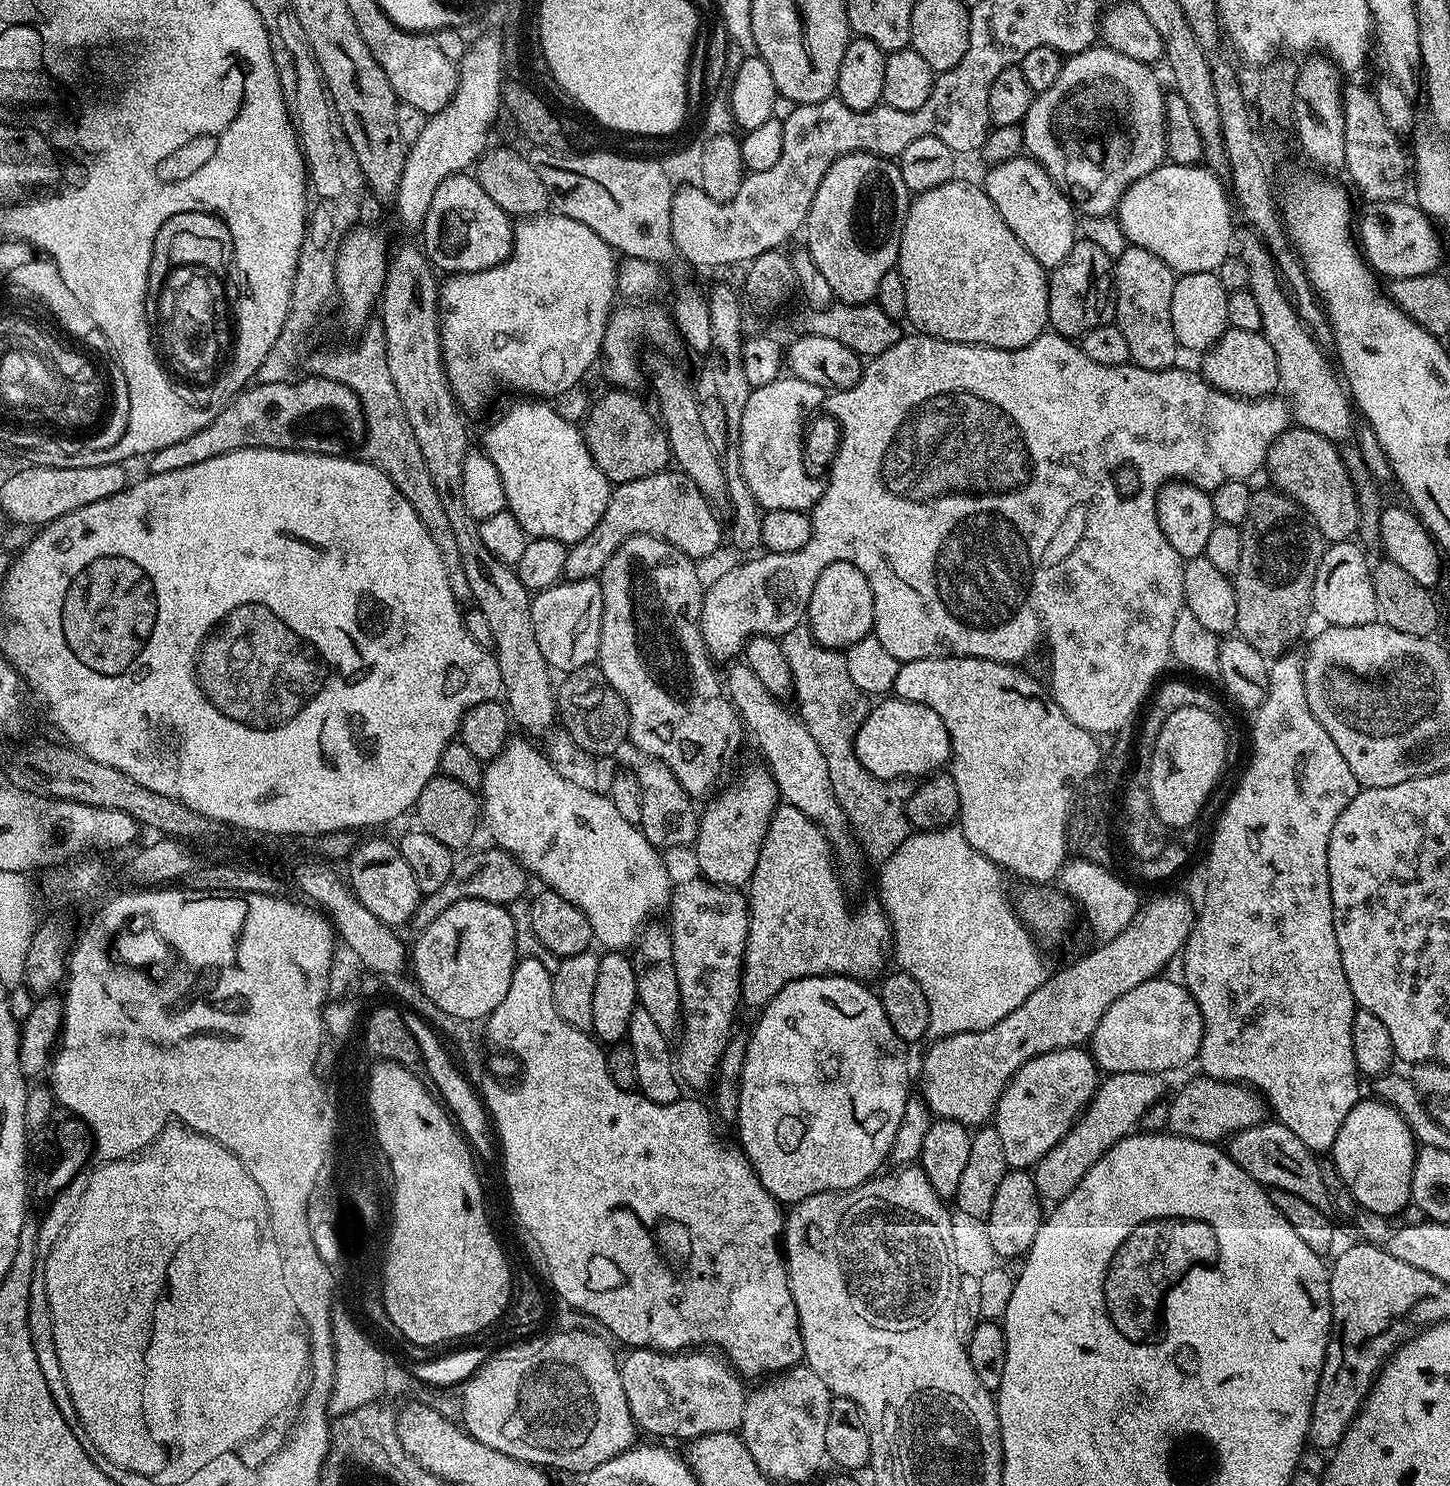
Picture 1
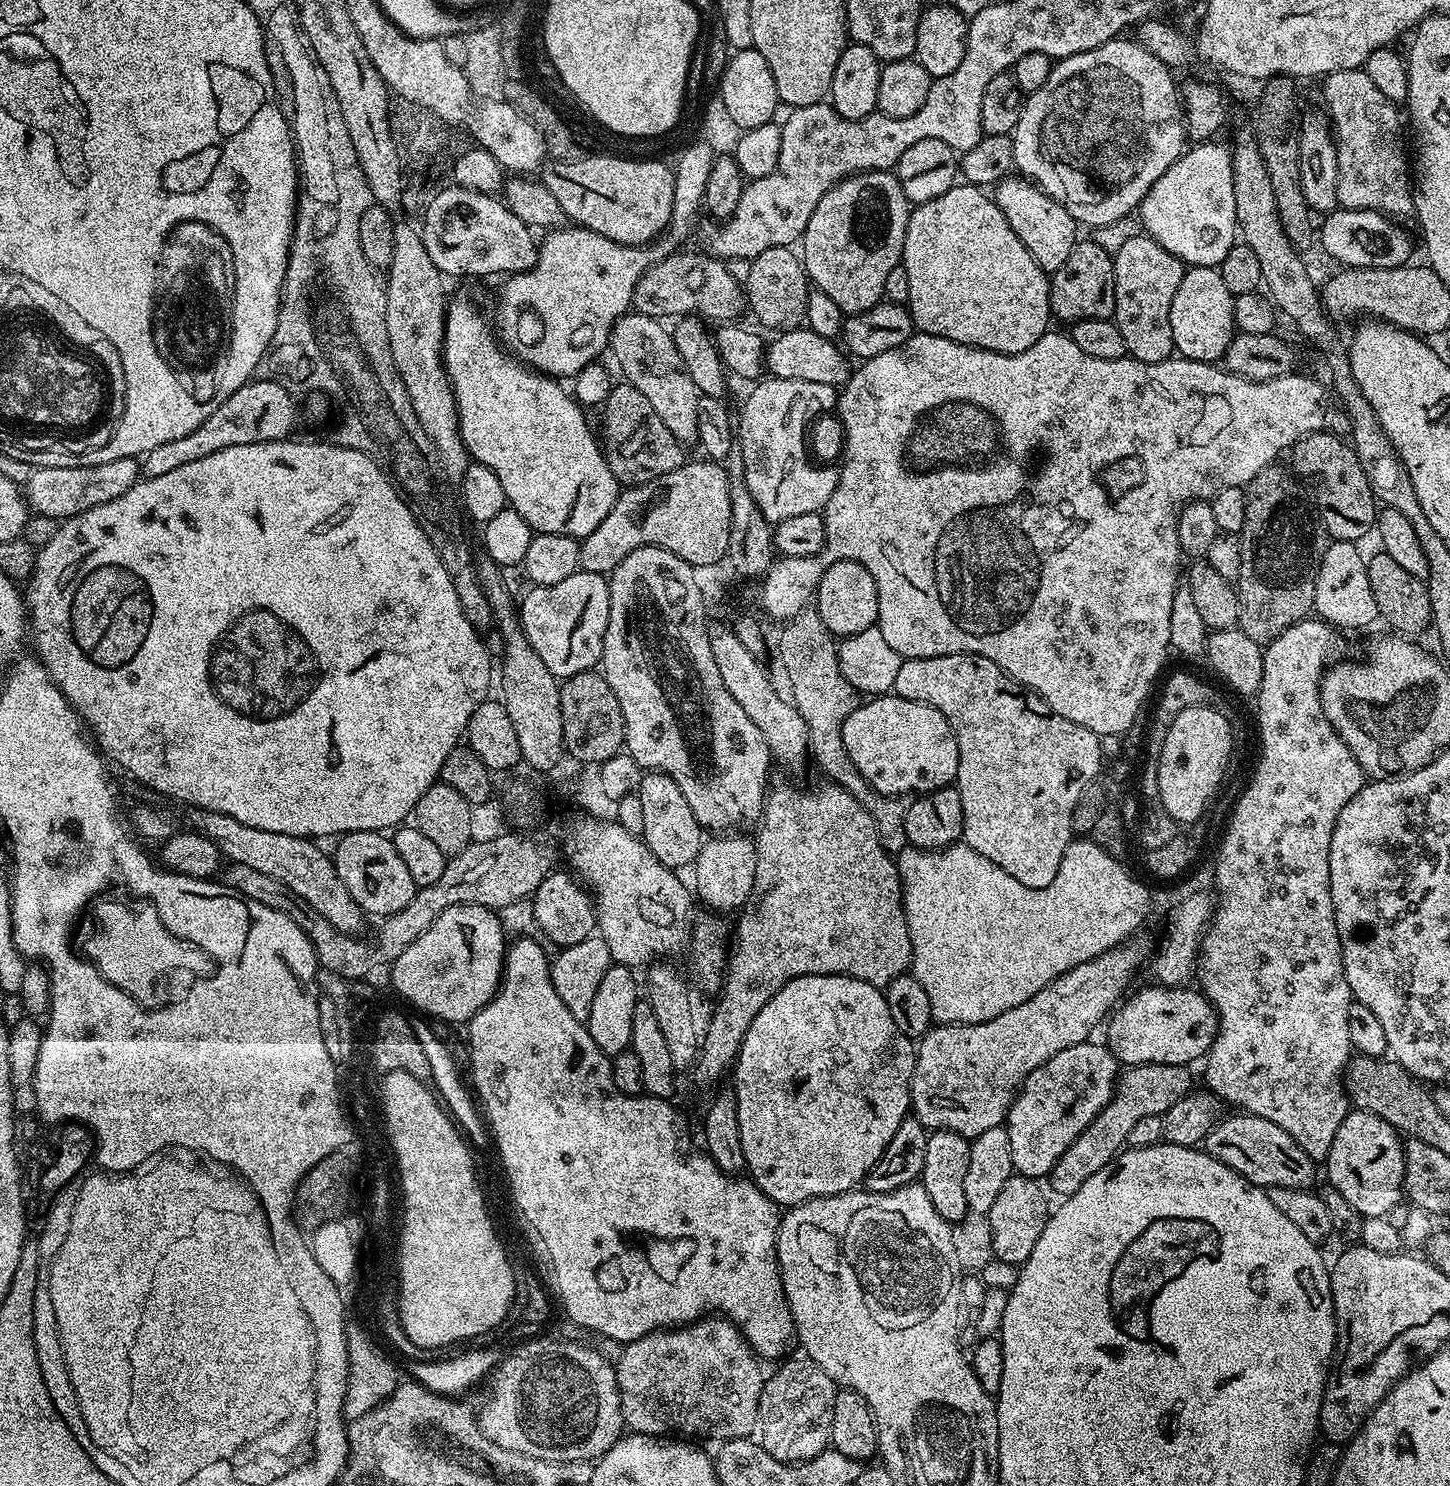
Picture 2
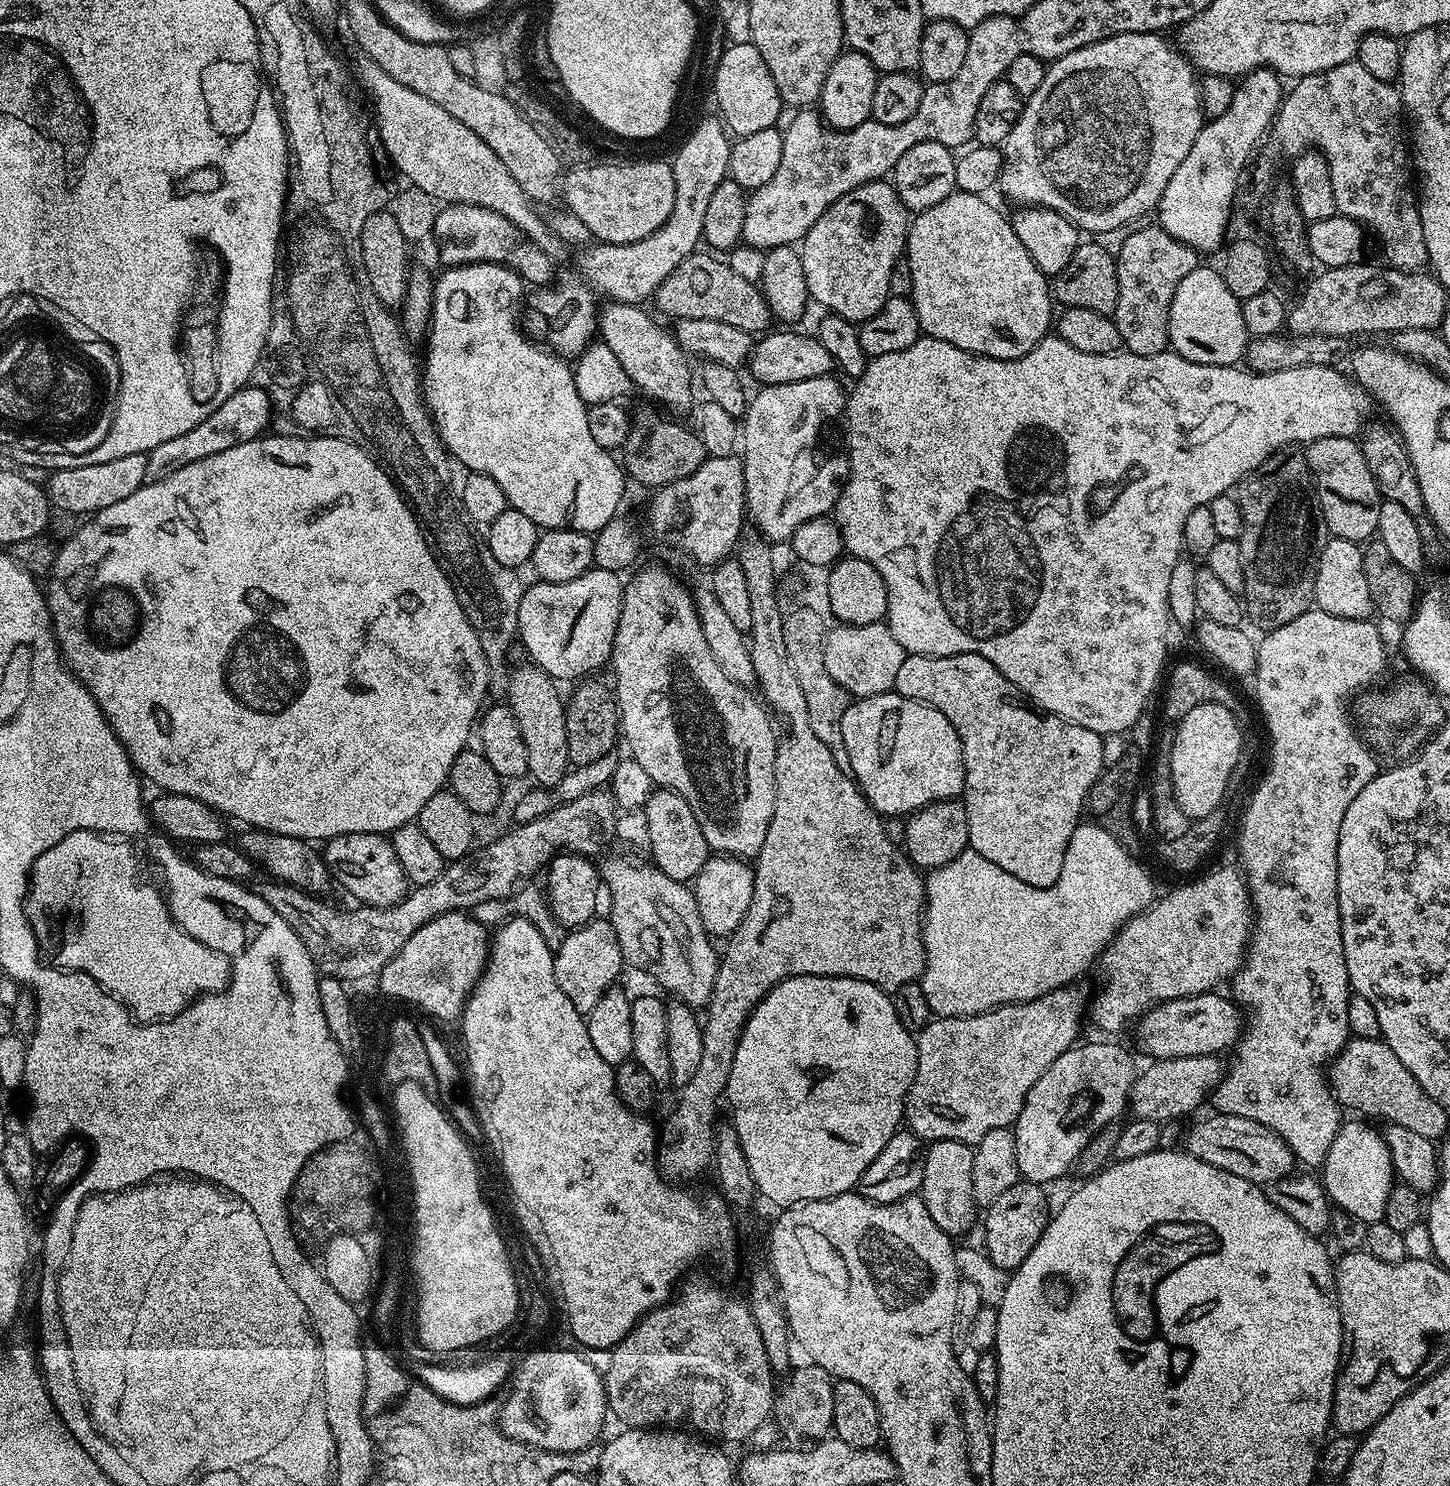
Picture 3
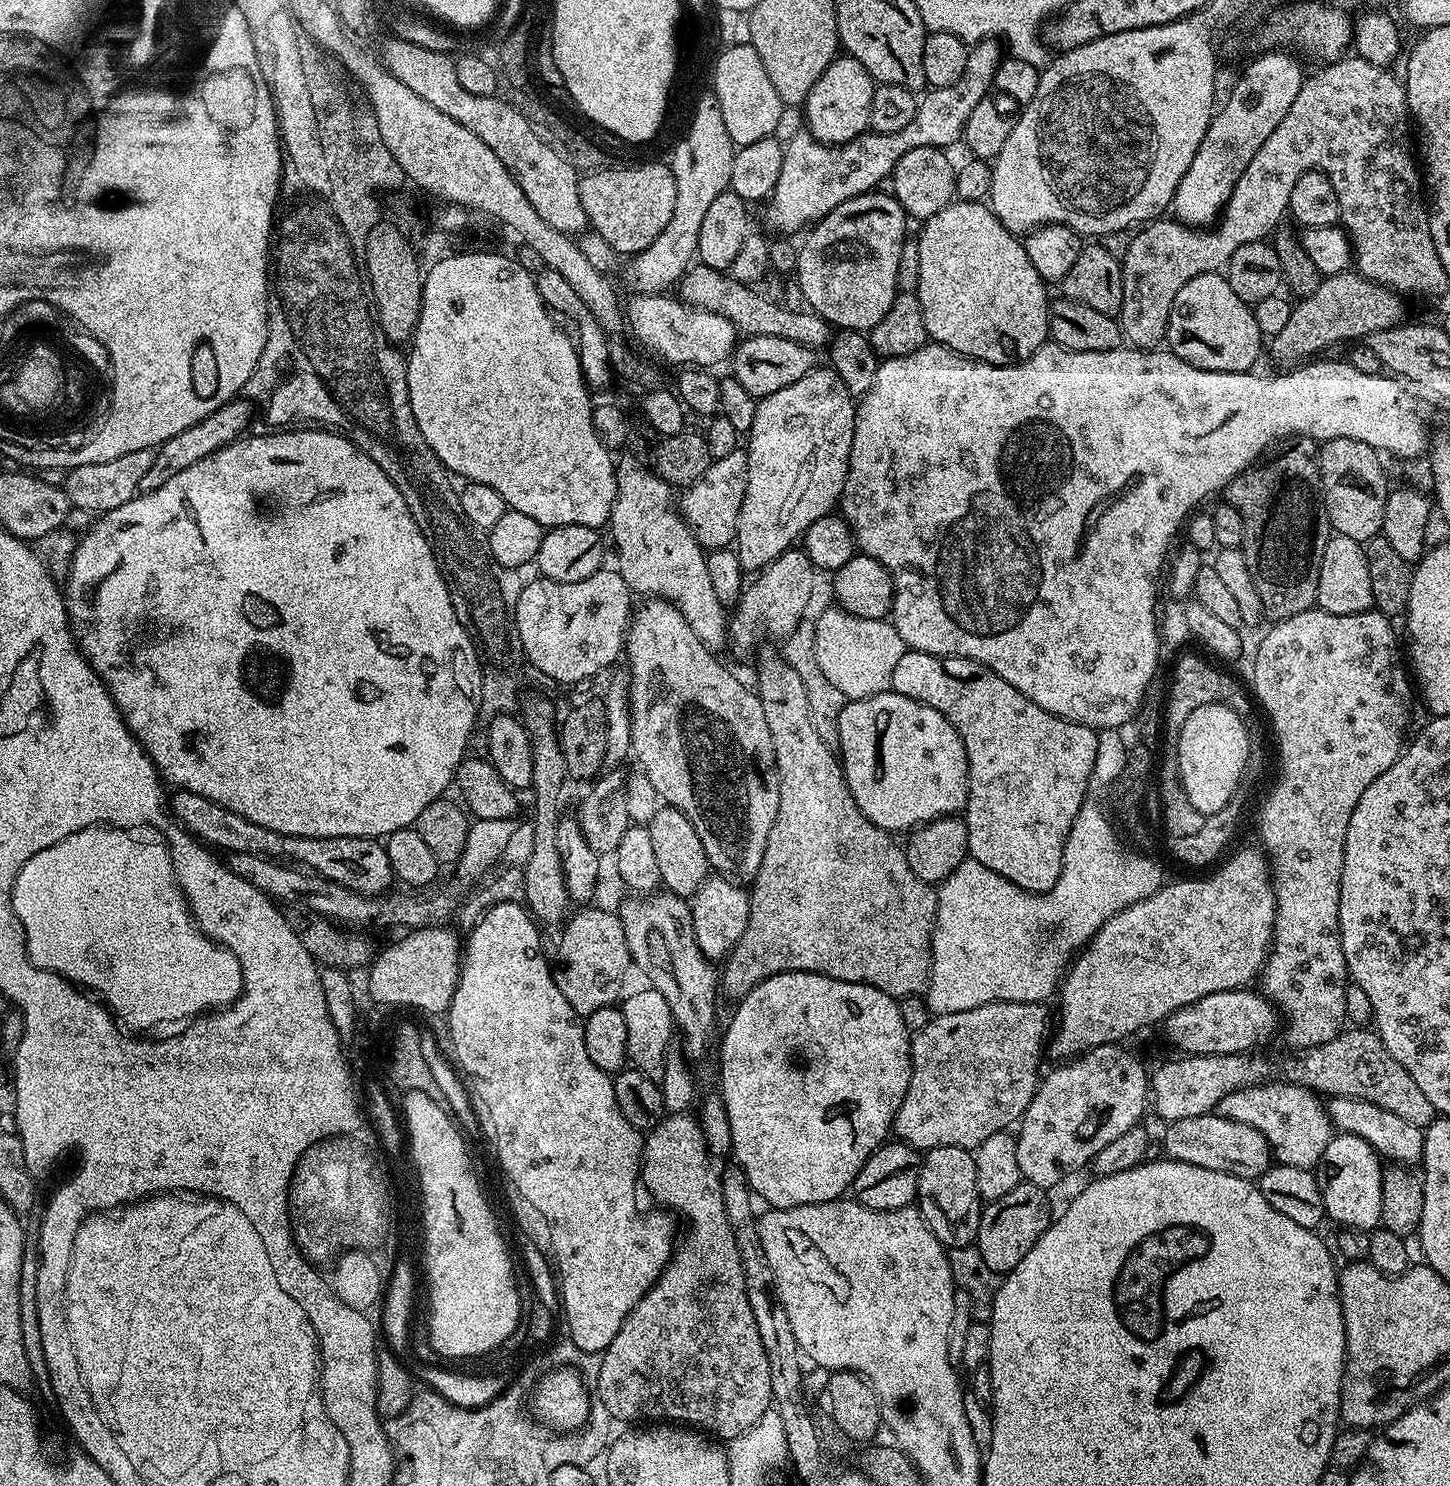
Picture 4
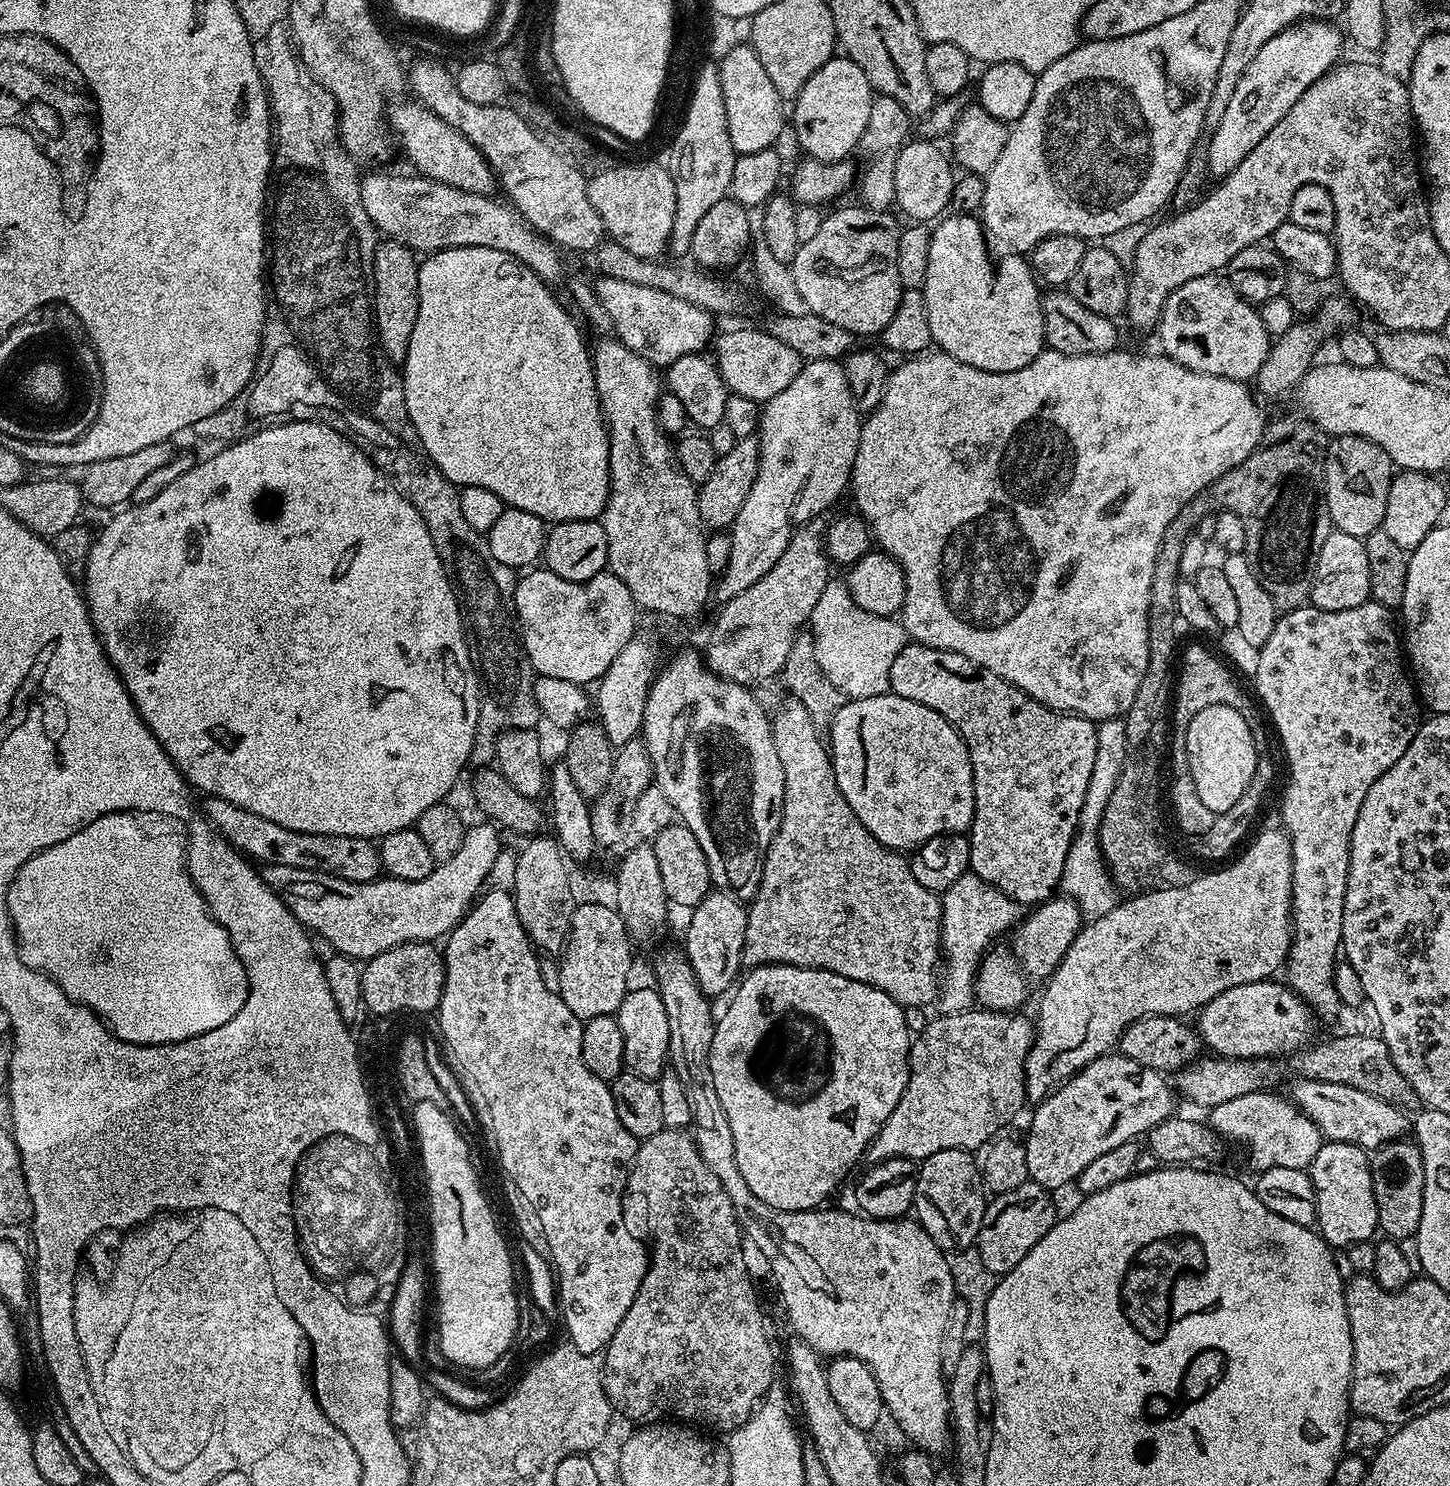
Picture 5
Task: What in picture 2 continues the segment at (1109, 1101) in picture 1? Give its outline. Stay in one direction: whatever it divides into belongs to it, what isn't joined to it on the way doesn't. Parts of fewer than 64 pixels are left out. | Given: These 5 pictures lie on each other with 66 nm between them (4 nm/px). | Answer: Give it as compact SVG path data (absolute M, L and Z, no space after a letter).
M1138 1064L1128 1066L1119 1073L1116 1091L1112 1093L1110 1102L1096 1115L1094 1122L1078 1134L1071 1146L1058 1158L1051 1170L1050 1181L1057 1197L1063 1198L1074 1194L1090 1178L1090 1174L1098 1174L1102 1166L1110 1163L1114 1157L1127 1145L1130 1130L1142 1122L1147 1116L1161 1117L1164 1112L1183 1096L1193 1091L1192 1076L1187 1067L1182 1064Z

